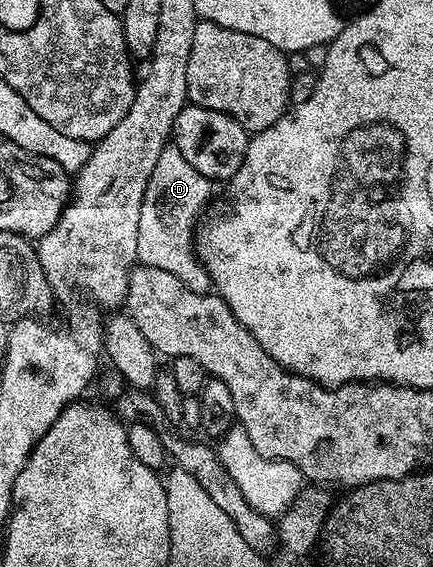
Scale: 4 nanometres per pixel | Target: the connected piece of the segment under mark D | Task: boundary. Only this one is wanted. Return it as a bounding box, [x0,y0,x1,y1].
[137,142,212,294]

